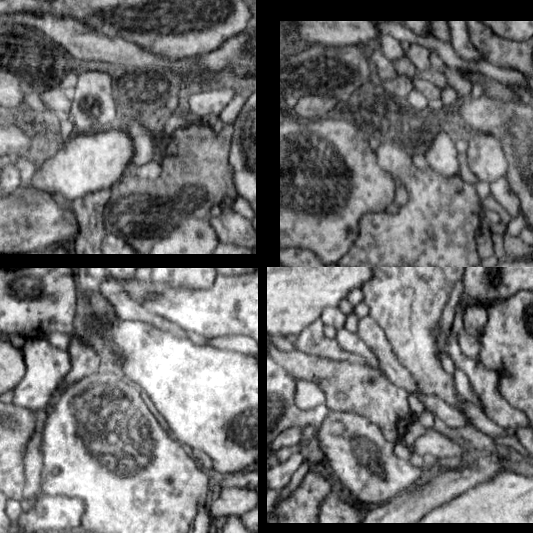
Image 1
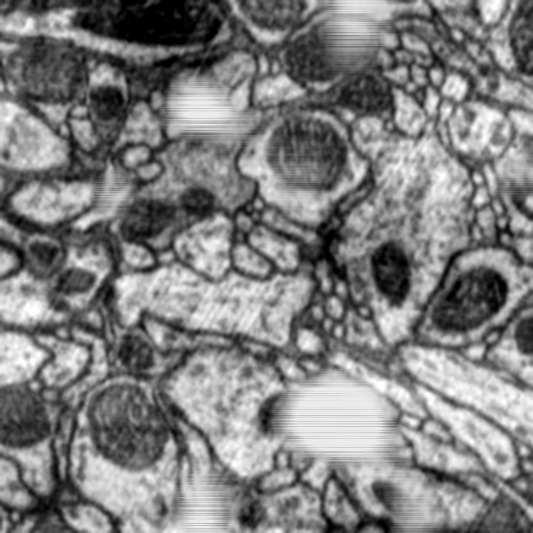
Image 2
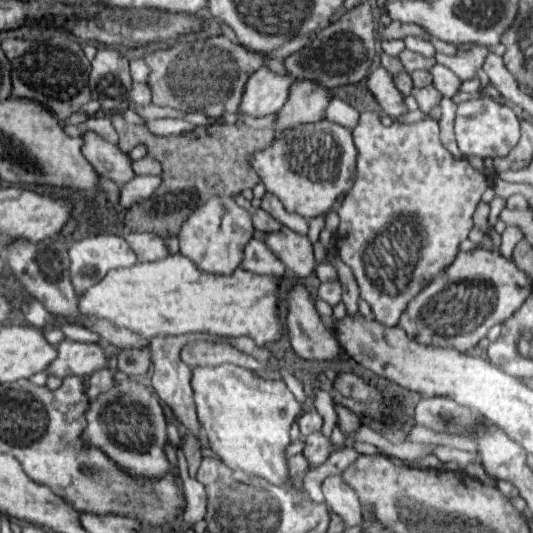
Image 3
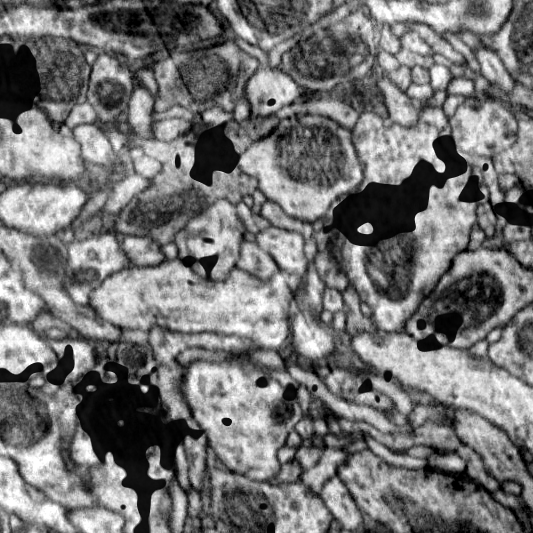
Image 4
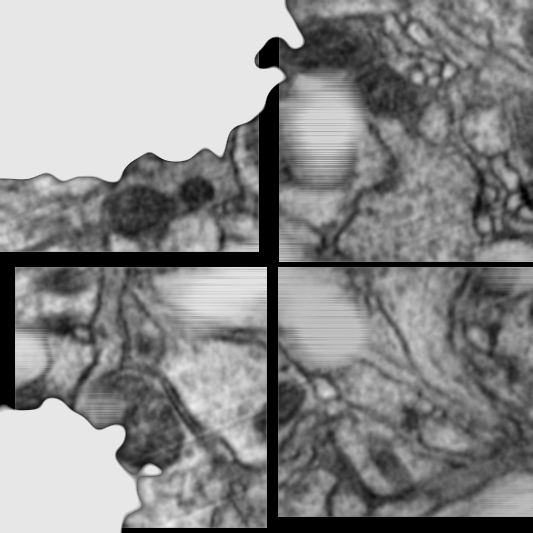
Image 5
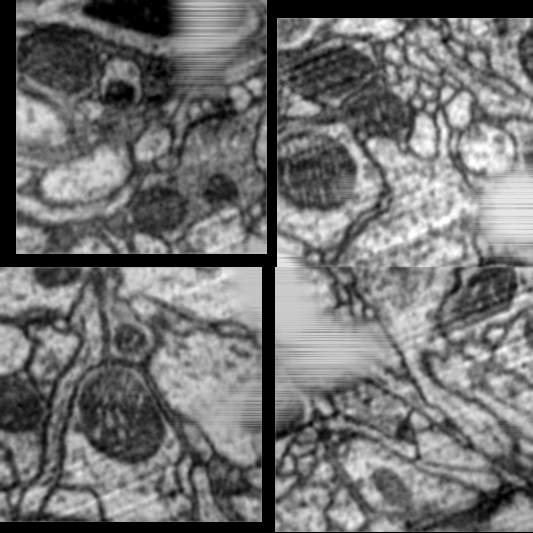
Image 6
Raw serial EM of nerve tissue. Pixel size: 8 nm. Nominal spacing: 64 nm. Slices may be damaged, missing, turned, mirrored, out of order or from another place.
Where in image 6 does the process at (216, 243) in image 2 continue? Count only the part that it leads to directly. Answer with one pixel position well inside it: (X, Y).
(222, 236)

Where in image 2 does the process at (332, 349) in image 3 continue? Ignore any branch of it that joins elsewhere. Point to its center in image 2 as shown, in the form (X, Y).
(310, 343)

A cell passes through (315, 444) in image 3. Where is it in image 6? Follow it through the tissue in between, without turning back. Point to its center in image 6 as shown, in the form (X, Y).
(305, 466)

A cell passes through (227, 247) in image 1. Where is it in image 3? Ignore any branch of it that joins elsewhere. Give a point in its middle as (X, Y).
(257, 259)

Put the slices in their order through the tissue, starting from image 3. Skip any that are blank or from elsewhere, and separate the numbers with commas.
3, 4, 2, 6, 5, 1

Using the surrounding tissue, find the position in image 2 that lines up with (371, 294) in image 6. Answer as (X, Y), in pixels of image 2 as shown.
(363, 296)

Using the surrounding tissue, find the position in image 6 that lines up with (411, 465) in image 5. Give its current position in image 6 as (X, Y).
(408, 479)

